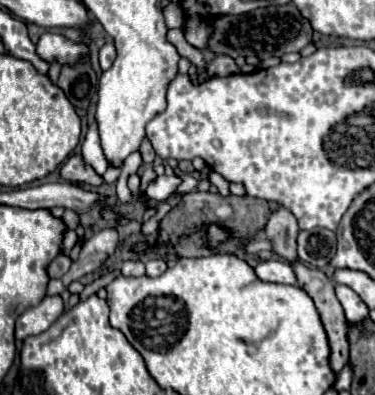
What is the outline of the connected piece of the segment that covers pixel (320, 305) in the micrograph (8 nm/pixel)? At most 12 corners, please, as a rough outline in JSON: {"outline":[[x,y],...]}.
{"outline":[[295,265],[297,285],[313,299],[339,377],[349,361],[345,315],[321,271]]}

